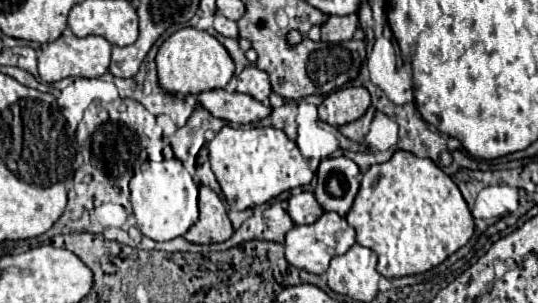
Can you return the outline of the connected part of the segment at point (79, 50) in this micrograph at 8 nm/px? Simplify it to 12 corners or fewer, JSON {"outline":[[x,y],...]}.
{"outline":[[71,29],[39,55],[39,77],[101,77],[111,61],[107,39]]}

